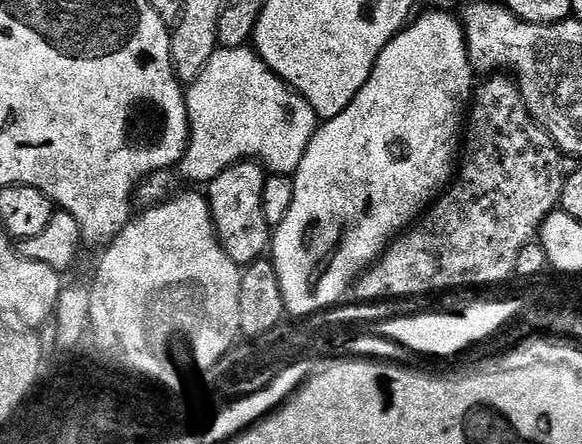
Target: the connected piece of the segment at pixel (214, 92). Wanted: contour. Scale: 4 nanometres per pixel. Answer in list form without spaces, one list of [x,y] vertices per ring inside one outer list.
[[[251,48],[215,50],[213,56],[209,56],[209,64],[205,64],[201,76],[186,87],[185,93],[191,136],[177,170],[187,182],[209,184],[221,176],[225,168],[248,160],[258,160],[273,174],[294,175],[317,129],[317,119],[311,105],[281,81]]]

